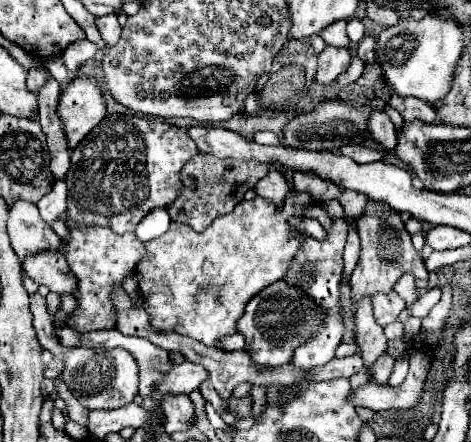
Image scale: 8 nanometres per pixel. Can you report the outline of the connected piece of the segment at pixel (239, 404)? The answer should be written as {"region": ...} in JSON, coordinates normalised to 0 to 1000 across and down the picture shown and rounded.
{"region":[[[531,896],[518,900],[484,900],[484,932],[505,941],[505,946],[527,946],[535,928],[535,905]]]}

